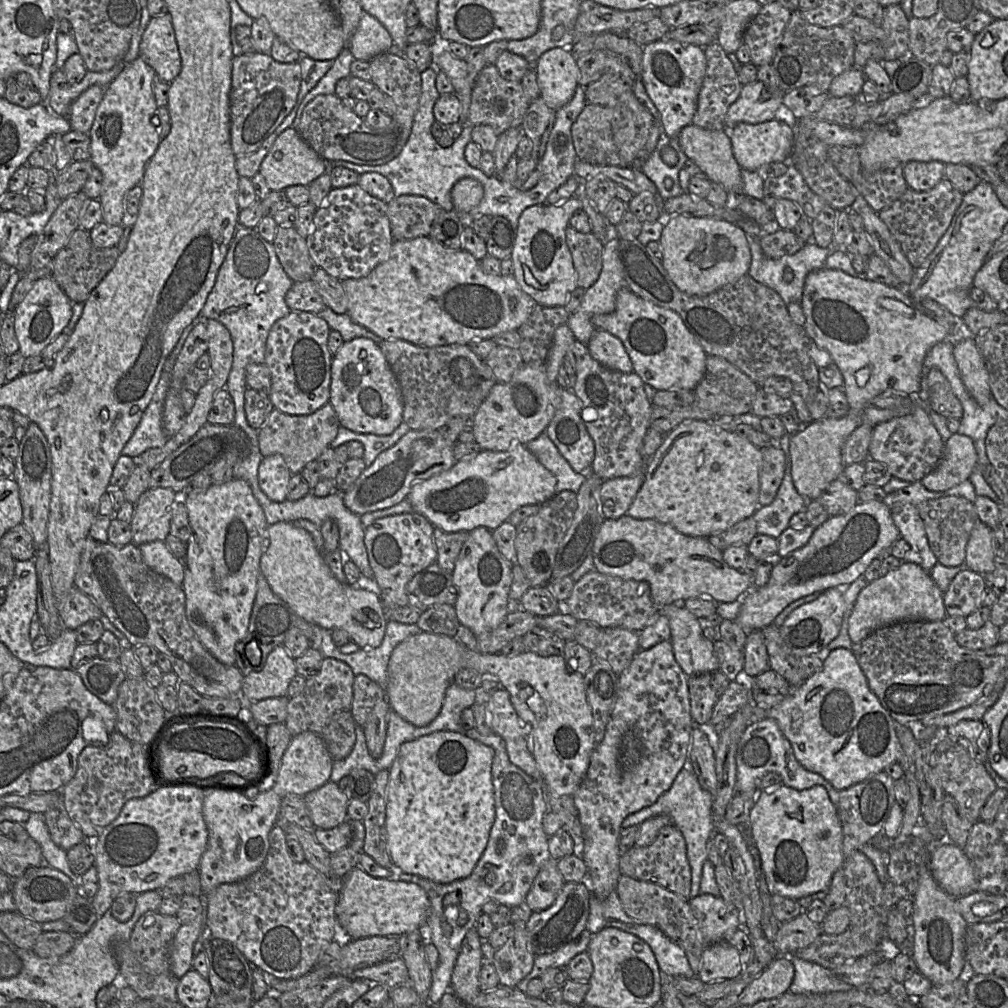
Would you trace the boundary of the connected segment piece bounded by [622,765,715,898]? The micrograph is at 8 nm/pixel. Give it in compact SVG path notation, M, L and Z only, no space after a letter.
M687 765L678 773L670 789L654 804L630 814L622 822L622 828L628 828L659 815L670 818L671 824L681 831L686 842L687 858L691 867L691 898L700 894L703 864L708 859L707 842L715 833L713 800L714 796L700 785L695 773Z

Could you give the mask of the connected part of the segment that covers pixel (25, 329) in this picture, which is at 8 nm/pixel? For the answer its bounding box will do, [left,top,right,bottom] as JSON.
[12,276,72,358]

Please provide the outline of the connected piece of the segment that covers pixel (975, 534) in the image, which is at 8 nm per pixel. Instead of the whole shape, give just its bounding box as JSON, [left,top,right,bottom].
[964,521,994,574]

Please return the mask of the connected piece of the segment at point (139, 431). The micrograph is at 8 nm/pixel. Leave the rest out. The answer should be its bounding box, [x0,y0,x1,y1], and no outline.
[122,352,176,457]

